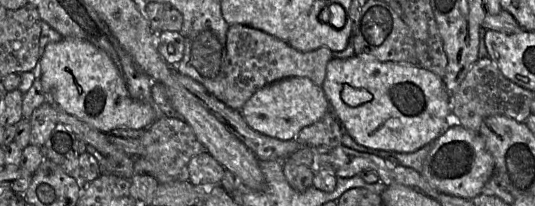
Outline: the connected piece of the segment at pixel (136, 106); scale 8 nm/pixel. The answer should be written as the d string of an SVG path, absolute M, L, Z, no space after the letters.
M63 38L49 43L39 63L46 99L96 130L107 133L116 128L146 129L156 120L151 105L131 97L123 74L109 55L89 41Z

